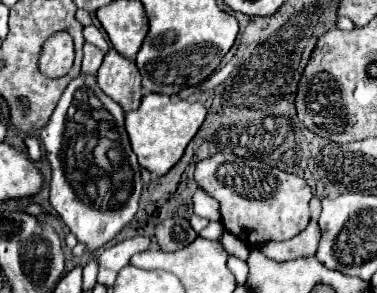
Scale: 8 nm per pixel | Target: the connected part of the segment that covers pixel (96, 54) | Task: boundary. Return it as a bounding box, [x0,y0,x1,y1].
[82,44,104,76]

